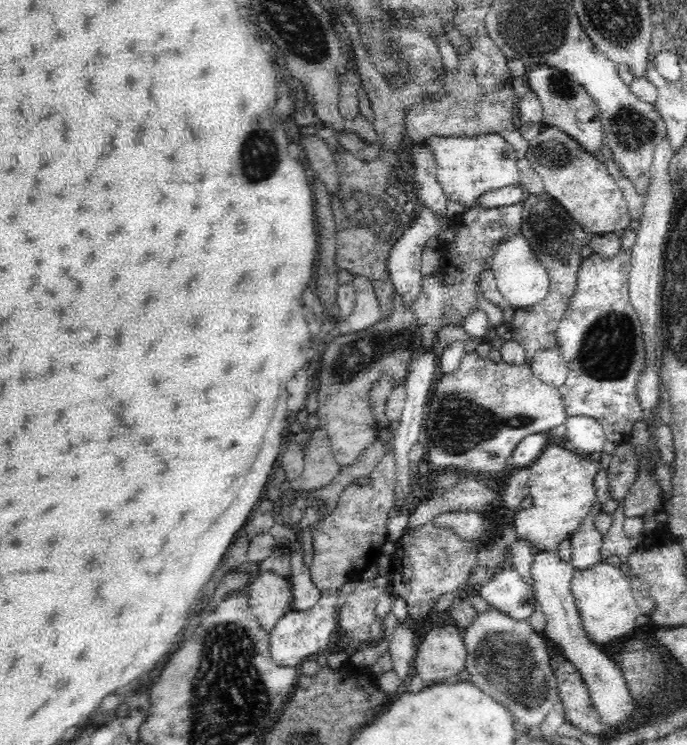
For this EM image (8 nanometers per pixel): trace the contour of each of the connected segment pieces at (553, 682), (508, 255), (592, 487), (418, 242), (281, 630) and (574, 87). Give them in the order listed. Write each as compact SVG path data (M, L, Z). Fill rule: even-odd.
M498 608L480 612L478 618L462 634L466 646L466 668L472 674L472 682L502 704L512 718L526 728L542 726L552 708L562 702L558 690L556 672L550 670L550 656L546 652L546 640L534 632L526 620L516 620Z
M522 232L514 234L510 240L502 242L494 254L494 264L490 268L496 274L498 292L518 310L532 308L534 304L540 304L550 294L550 276L546 266L540 262L540 258L534 254L530 240Z
M548 444L540 458L530 466L530 496L534 504L530 510L516 510L516 534L540 552L558 552L558 544L570 540L598 504L598 470L602 470L600 464L588 460L588 456L574 454L564 446Z
M418 208L416 212L416 218L412 222L412 226L394 242L394 246L390 248L390 254L388 254L388 270L390 270L390 280L392 284L396 286L396 294L402 296L402 300L412 308L420 290L422 290L422 280L424 280L424 274L422 274L422 254L424 254L424 248L428 244L430 238L440 238L440 228L442 228L442 222L440 218L436 218L436 214L430 210L430 208Z
M342 588L326 590L326 592L322 592L322 598L318 600L318 604L314 608L310 608L306 612L290 610L288 614L284 614L278 620L278 624L270 632L270 656L278 666L298 668L304 660L314 660L340 634L340 622L338 622L340 612L336 608L336 602L340 598L340 590Z
M536 64L528 68L526 78L528 78L528 86L532 94L538 96L544 106L544 126L560 128L562 132L572 136L572 140L576 140L590 154L598 152L600 146L606 144L606 132L602 128L598 102L592 96L588 96L586 90L578 82L574 82L568 74L548 64Z

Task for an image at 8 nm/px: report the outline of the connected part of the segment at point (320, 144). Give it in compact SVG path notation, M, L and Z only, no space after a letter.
M302 134L302 154L310 162L310 168L316 172L318 180L322 180L330 194L338 190L338 162L334 160L332 150L328 148L326 140L316 136Z

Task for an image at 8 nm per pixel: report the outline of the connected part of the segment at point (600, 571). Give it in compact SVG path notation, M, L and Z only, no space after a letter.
M594 564L586 570L576 570L572 580L572 594L578 604L578 612L582 616L584 628L592 640L592 644L606 646L608 642L624 636L632 636L634 628L638 628L636 618L640 616L638 604L632 594L632 586L628 576L622 574L620 568L612 564Z

